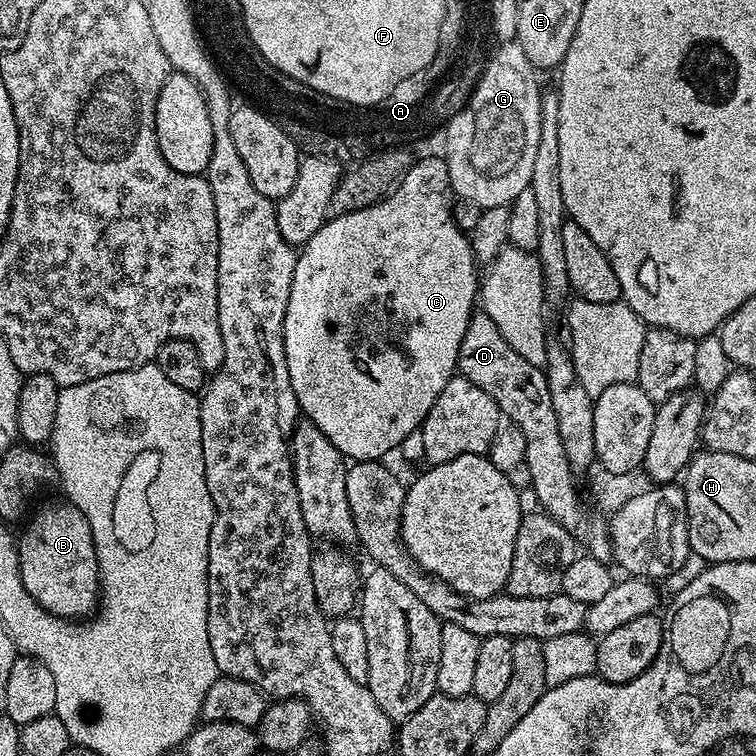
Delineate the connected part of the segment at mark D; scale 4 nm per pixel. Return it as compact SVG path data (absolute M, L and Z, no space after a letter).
M483 310L472 313L472 321L466 326L466 334L462 338L456 366L459 375L474 382L474 386L486 390L486 394L494 398L501 412L505 408L554 408L545 369L522 358L521 354L506 342L498 326Z

